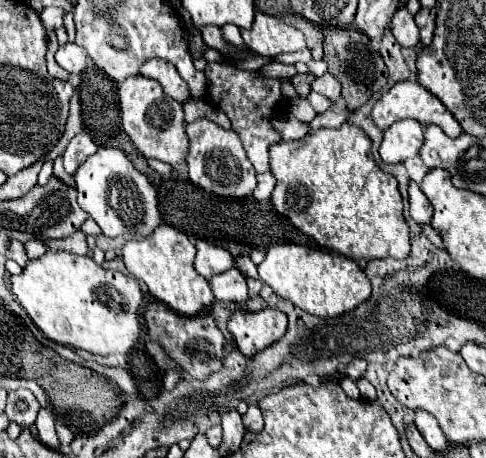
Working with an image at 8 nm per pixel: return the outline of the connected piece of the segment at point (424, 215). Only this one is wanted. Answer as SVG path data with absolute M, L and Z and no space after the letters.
M410 180L410 216L418 222L418 224L428 224L432 218L432 206L428 204L428 198L424 196L424 192L420 190L420 186Z

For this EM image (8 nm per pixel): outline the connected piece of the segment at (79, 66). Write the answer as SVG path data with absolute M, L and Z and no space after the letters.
M68 42L56 50L56 62L70 74L80 74L86 68L86 52L76 42Z

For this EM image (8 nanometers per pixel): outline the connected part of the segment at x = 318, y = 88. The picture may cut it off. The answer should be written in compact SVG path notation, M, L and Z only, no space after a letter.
M324 74L320 78L314 78L312 82L312 90L330 98L330 100L338 100L340 98L340 82L332 76L332 74Z

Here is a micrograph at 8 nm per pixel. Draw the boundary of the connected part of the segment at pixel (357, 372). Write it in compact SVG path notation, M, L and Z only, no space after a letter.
M354 358L354 360L346 366L346 372L348 372L348 376L350 376L352 380L360 380L360 378L364 376L364 372L366 372L366 366L368 366L368 362L366 362L364 358Z

